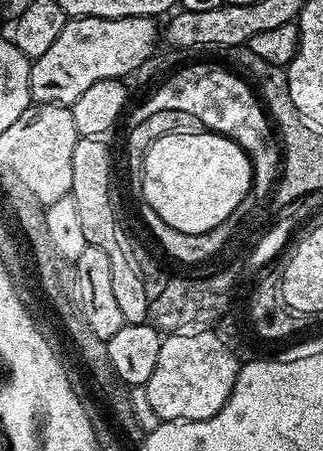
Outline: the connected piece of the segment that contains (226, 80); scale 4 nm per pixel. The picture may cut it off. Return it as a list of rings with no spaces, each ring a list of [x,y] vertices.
[[[189,64],[186,68],[181,68],[170,80],[165,80],[137,109],[133,112],[129,124],[133,129],[129,132],[129,152],[133,156],[140,157],[149,146],[149,141],[158,140],[160,136],[166,136],[174,131],[173,115],[181,112],[185,120],[198,120],[202,129],[210,132],[218,132],[219,135],[235,141],[237,145],[249,156],[253,164],[253,187],[251,191],[258,198],[268,197],[275,181],[279,176],[279,140],[275,135],[274,125],[267,115],[258,93],[254,91],[242,77],[228,67],[220,68],[217,64]]]

